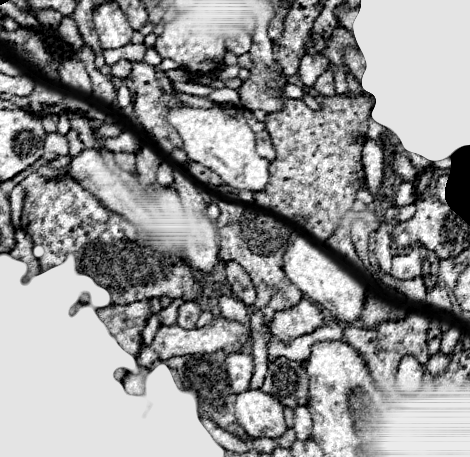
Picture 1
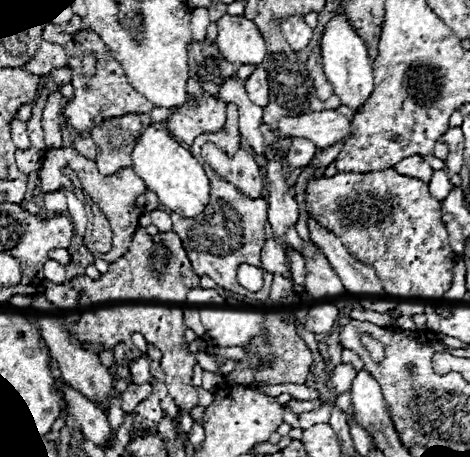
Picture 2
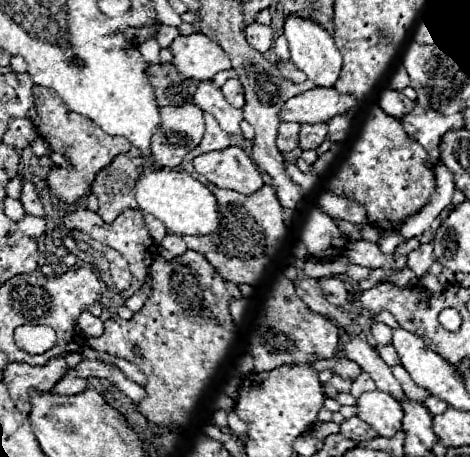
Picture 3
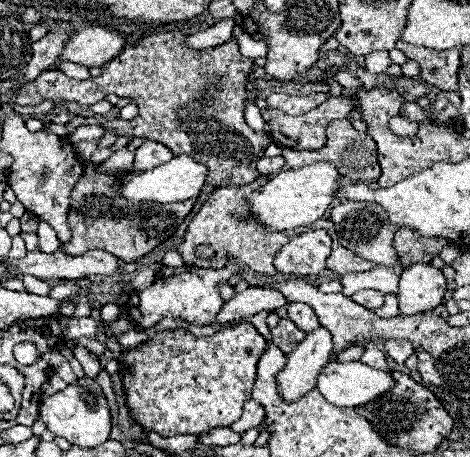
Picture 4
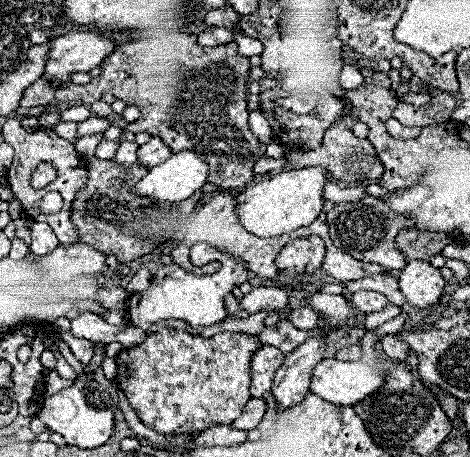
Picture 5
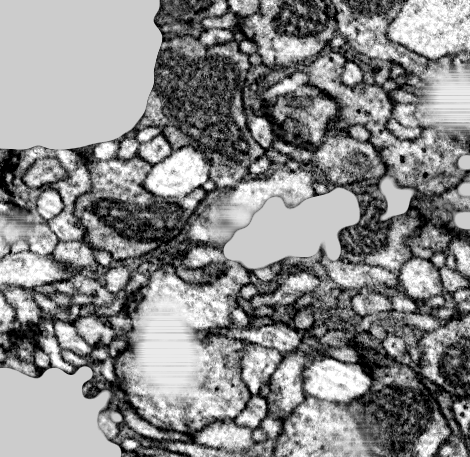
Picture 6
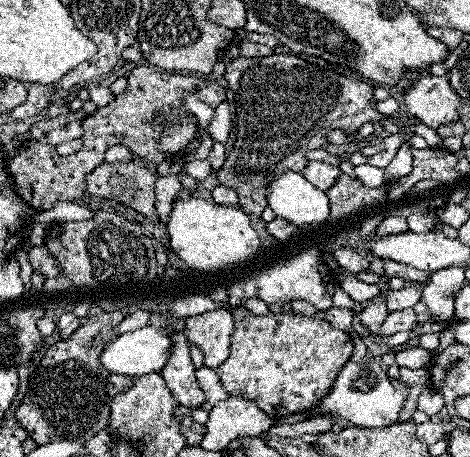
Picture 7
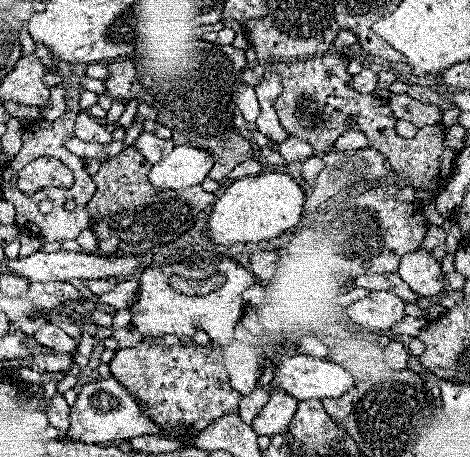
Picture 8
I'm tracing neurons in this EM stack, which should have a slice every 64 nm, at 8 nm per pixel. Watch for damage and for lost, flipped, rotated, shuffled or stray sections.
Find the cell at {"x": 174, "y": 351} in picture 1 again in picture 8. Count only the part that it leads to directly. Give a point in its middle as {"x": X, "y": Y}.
{"x": 273, "y": 419}

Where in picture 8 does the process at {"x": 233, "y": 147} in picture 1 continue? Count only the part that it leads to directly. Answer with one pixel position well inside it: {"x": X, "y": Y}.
{"x": 186, "y": 167}

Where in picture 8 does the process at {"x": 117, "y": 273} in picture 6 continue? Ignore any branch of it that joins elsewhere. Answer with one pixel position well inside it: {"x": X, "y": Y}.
{"x": 99, "y": 287}

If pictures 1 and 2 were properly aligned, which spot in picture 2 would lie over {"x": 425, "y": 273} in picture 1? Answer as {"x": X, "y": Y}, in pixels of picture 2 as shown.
{"x": 34, "y": 192}

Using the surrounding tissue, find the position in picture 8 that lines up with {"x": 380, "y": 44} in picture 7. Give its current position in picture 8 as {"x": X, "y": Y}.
{"x": 95, "y": 22}

